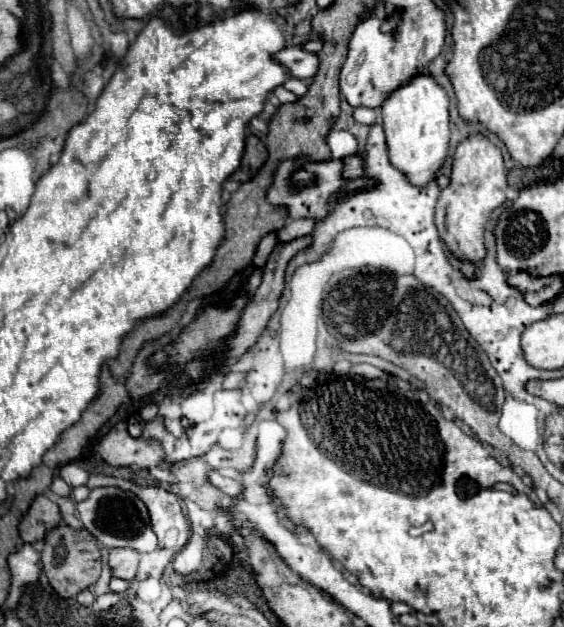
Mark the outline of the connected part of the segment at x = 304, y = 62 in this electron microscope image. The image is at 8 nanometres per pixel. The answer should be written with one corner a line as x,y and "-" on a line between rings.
286,47
274,55
274,61
288,67
290,75
296,79
312,79
318,73
318,55
308,53
302,47

